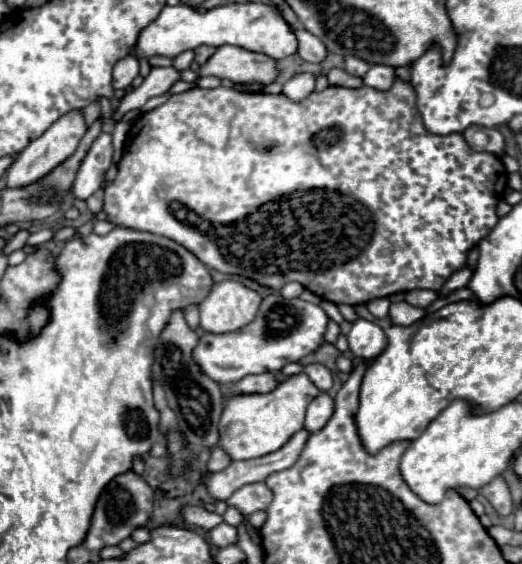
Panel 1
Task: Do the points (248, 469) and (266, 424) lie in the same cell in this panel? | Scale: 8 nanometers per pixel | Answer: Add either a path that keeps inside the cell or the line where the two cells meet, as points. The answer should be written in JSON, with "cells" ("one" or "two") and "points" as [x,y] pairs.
{"cells":"two","points":[[232,460],[252,460],[253,458],[261,458],[261,456],[276,452],[279,448],[285,446],[299,430],[304,429]]}

